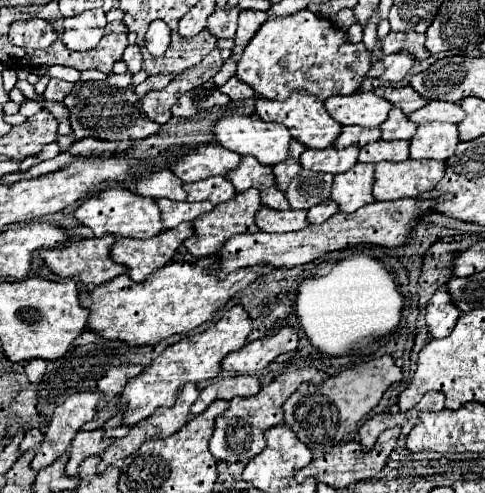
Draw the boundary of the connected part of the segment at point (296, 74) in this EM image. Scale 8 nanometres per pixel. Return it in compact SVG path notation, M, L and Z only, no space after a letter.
M302 10L290 16L268 16L268 20L258 28L254 38L244 48L236 76L268 100L286 100L292 92L308 92L316 96L316 100L324 102L336 94L354 94L364 74L370 70L370 56L372 54L362 42L350 44L346 40L346 32L338 30L330 20L320 18L310 10Z

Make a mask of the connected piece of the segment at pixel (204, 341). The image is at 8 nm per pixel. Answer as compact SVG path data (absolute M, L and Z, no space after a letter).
M234 306L234 308L224 310L222 318L212 328L198 332L194 336L182 338L180 342L168 346L150 366L144 368L144 372L140 376L136 376L134 380L130 380L126 384L126 388L122 392L122 402L124 402L122 424L134 426L140 420L148 418L156 408L174 406L178 392L182 390L184 384L188 384L188 382L196 384L196 382L218 376L222 358L226 354L242 348L246 344L250 332L252 332L252 320L248 318L248 314L244 312L242 306Z

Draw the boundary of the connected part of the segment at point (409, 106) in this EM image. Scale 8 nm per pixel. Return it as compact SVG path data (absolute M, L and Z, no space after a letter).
M378 86L374 90L378 96L384 96L386 100L390 100L394 106L398 106L406 116L410 116L414 110L422 108L428 104L428 100L424 96L420 96L412 86L402 86L402 88L392 88L392 86Z

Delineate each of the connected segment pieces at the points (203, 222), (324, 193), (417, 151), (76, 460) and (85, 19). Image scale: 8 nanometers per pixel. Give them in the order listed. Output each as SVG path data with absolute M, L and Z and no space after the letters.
M250 188L246 192L238 192L230 202L218 204L218 206L214 206L212 212L208 212L202 218L194 220L194 236L188 238L184 242L184 246L196 258L214 256L228 242L228 238L232 238L236 234L244 234L244 232L250 232L250 234L252 232L258 232L258 226L254 222L254 216L256 216L256 212L260 208L262 208L262 202L260 202L260 192L258 190Z
M304 172L300 186L300 174L298 174L298 178L294 178L286 190L290 208L308 210L314 204L328 200L332 190L332 178L334 178L332 174L324 174L324 172Z
M426 122L410 140L410 158L448 160L460 142L458 126L448 122Z
M102 428L94 430L94 432L78 432L70 444L70 460L66 464L66 474L76 476L80 462L90 456L102 454L108 444L110 444L110 440L104 438Z
M102 8L88 10L88 12L82 12L78 16L64 18L62 42L70 50L78 50L78 52L96 48L100 38L104 36L104 26L106 24L106 16L104 16Z

